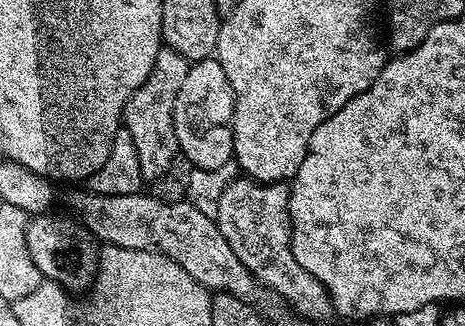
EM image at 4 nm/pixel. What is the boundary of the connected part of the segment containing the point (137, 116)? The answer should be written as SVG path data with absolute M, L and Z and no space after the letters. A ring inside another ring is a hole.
M161 45L154 68L150 68L150 76L146 76L142 88L130 96L124 109L122 126L130 132L130 136L134 136L134 148L138 148L138 168L142 168L145 183L158 180L158 176L162 176L162 172L166 172L166 168L170 168L172 161L180 154L175 135L174 106L189 67L190 63L178 52Z

